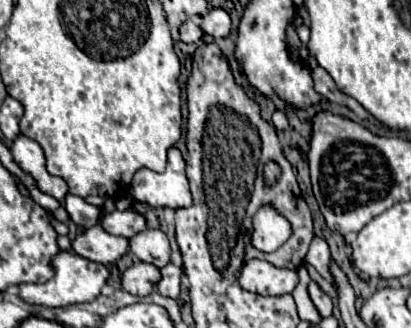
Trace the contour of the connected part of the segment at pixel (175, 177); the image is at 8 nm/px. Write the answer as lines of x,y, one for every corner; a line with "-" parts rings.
169,149
167,169
163,173
139,169
131,183
131,195
153,209
189,207
193,201
189,191
189,179
185,175
185,159
179,149

